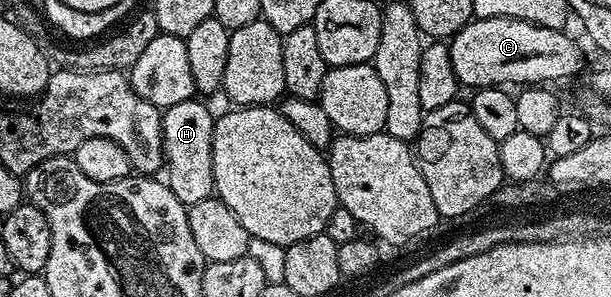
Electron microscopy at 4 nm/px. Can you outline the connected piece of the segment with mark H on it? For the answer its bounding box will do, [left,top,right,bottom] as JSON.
[161,98,214,205]

